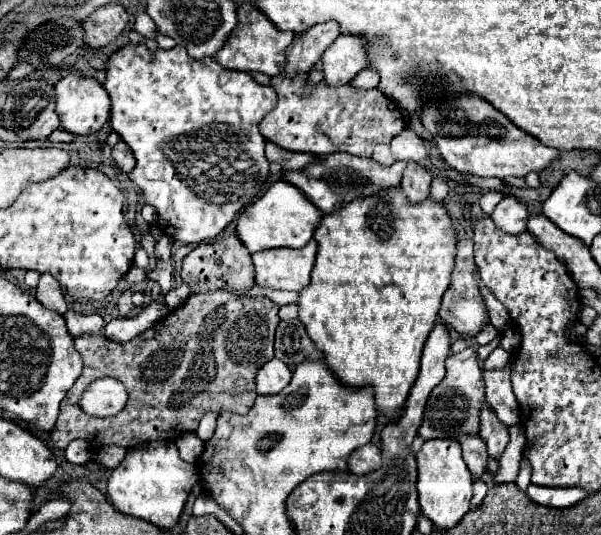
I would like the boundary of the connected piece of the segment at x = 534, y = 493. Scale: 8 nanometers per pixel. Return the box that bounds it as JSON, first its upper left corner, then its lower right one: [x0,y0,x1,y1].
[527,485,585,507]

